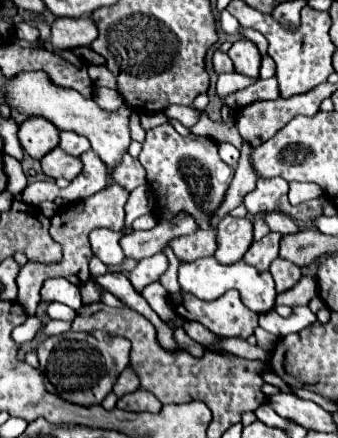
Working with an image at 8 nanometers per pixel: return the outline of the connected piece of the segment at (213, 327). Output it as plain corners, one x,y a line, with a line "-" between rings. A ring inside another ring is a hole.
185,291
173,293
173,295
169,295
169,299
171,299
173,311
179,317
183,317
185,321
197,321
197,323
205,325
213,335
223,337
223,339
229,339
229,337
247,339
249,335
255,333
255,329
259,325
259,315
253,313
251,309
245,309
245,305
239,299
239,293
237,291
229,291
229,293
225,293
225,297
219,297
217,301
211,301
211,303
205,303
205,301
197,299
191,293
185,293

